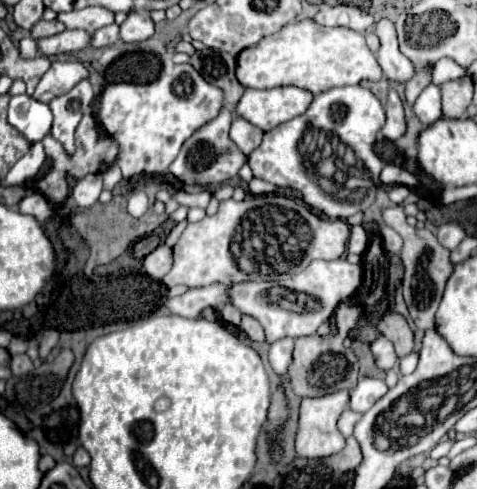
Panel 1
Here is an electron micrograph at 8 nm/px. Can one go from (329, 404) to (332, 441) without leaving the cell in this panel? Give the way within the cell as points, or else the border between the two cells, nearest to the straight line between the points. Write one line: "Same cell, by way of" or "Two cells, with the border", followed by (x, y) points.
Same cell, by way of (330, 423)

